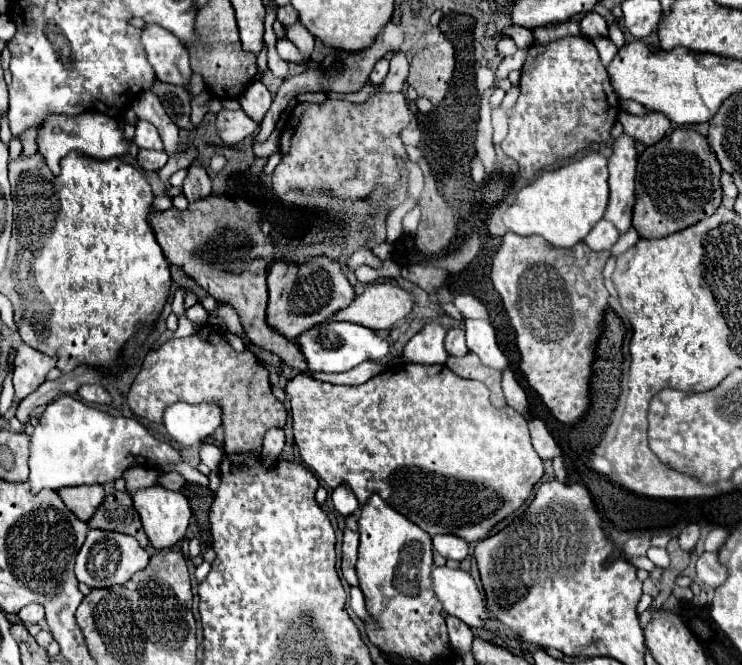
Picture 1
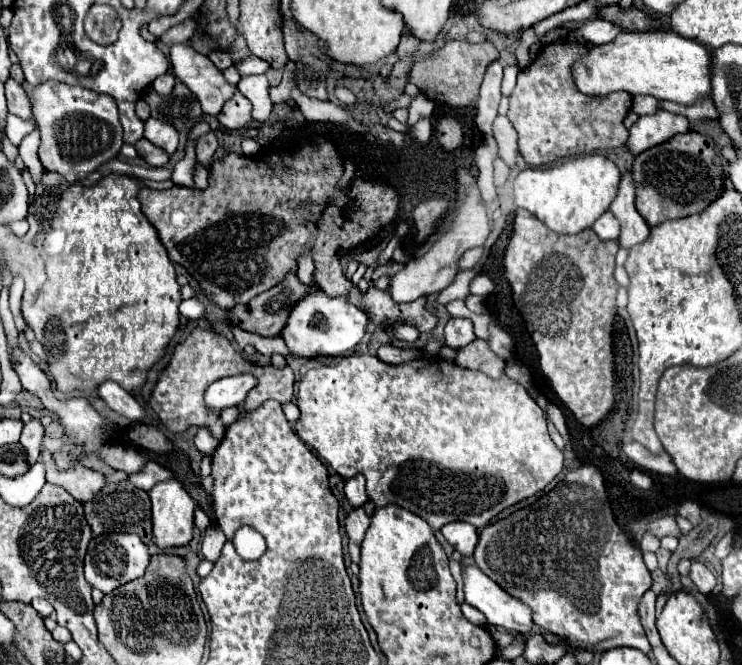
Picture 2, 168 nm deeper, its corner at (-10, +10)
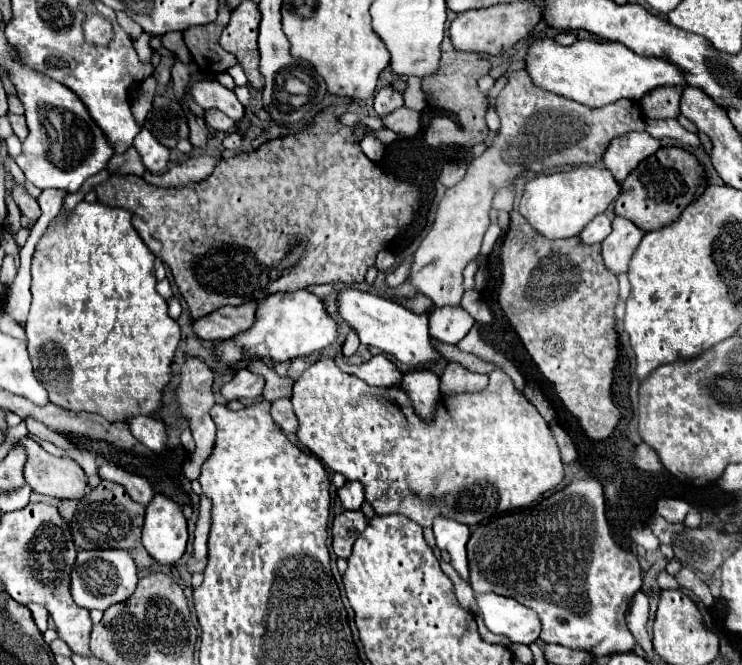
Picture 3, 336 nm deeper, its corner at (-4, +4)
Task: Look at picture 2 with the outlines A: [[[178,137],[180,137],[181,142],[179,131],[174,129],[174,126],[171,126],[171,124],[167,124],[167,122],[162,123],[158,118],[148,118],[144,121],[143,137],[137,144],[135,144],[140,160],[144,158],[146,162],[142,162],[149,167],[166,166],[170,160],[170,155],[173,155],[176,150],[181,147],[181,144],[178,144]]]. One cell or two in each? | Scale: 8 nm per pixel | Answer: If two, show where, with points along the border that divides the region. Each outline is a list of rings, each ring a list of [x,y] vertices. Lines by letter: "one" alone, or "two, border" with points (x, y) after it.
A: two, border (142, 137), (161, 147), (169, 155)

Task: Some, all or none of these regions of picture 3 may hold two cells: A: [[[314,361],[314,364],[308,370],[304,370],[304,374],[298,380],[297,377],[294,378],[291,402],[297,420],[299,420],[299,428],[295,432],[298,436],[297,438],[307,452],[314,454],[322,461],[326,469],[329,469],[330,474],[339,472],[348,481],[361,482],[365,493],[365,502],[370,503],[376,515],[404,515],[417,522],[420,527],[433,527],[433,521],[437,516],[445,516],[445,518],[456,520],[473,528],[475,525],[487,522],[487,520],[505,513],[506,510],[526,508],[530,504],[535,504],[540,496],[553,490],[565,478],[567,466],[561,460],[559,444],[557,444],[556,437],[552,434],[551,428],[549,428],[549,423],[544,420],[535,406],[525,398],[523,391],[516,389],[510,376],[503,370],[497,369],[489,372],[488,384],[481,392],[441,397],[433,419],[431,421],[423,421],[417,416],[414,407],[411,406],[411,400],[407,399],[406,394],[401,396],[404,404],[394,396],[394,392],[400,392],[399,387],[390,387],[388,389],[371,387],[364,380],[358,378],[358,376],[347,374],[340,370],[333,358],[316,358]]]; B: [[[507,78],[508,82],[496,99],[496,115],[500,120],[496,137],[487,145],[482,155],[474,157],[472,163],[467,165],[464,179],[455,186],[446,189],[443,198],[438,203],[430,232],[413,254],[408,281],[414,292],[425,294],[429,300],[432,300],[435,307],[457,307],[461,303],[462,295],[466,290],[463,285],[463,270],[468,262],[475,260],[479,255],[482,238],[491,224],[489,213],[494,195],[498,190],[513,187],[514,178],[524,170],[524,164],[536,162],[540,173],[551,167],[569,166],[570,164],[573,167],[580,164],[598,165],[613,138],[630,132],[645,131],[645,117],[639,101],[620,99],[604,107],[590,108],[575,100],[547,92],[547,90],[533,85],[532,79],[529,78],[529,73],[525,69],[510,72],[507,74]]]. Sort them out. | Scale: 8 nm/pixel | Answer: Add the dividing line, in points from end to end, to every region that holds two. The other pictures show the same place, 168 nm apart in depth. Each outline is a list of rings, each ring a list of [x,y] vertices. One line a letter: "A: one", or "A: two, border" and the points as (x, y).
A: one
B: one

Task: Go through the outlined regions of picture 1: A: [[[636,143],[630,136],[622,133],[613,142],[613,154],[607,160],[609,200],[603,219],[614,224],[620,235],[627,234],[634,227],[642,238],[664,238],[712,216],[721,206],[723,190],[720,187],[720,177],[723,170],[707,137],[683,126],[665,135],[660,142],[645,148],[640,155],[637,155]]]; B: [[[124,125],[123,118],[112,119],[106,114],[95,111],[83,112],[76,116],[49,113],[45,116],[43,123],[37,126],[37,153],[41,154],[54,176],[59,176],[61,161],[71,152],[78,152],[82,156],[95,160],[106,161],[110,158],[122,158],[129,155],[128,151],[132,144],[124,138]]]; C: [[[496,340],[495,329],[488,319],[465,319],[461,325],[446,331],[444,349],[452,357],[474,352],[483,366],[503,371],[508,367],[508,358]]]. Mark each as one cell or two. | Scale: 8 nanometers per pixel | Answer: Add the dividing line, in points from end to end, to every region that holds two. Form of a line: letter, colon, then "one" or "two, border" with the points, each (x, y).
A: two, border (637, 155), (634, 174), (634, 203), (631, 217), (631, 224), (633, 226)
B: one
C: two, border (461, 325), (464, 329), (465, 344), (468, 351)

